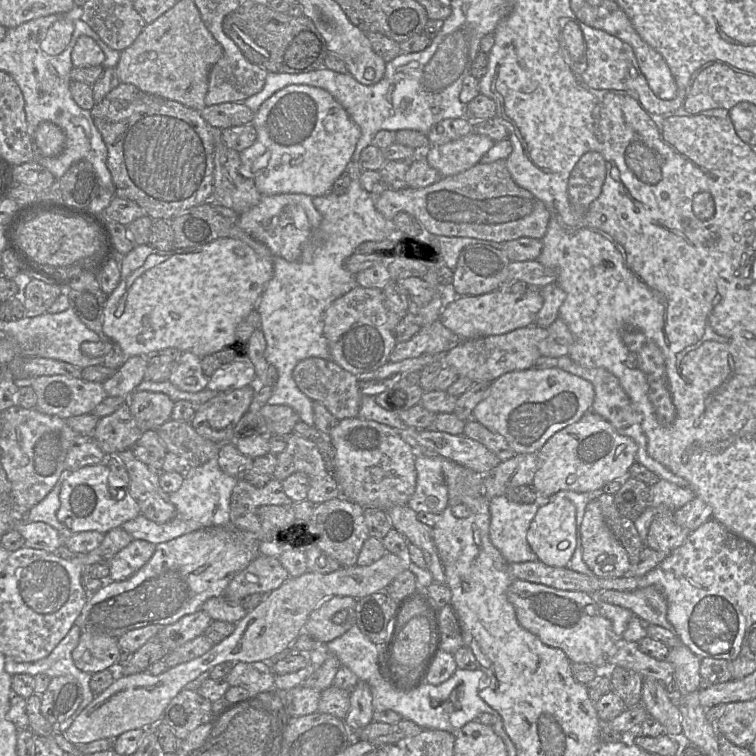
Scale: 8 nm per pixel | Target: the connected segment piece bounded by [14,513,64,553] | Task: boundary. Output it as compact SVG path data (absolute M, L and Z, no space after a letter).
M17 513L17 525L14 529L23 536L28 548L54 553L64 543L58 530L44 522L22 521L20 513Z

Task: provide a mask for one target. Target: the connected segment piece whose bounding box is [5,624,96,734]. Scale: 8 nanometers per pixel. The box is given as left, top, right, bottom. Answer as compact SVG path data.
M74 624L67 635L59 642L53 651L45 658L32 663L19 663L11 658L5 658L5 671L11 676L15 674L46 674L50 678L72 676L82 686L83 699L76 711L66 720L57 725L56 730L62 734L71 726L77 716L92 702L96 696L90 688L90 673L78 669L72 658L72 651L77 647L82 631Z

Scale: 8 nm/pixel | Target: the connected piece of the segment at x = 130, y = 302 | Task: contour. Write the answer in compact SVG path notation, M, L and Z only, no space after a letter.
M223 237L189 248L160 251L150 244L136 245L122 257L121 279L103 309L103 333L118 343L126 358L145 356L165 348L191 352L202 358L225 349L236 340L236 327L257 303L274 273L272 259L257 254L234 237Z

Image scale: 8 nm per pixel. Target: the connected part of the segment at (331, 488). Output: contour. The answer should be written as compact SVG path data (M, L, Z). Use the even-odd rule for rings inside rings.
M292 433L287 437L286 448L277 455L274 478L282 482L297 472L308 477L307 500L321 504L341 496L337 482L326 468L314 441Z

